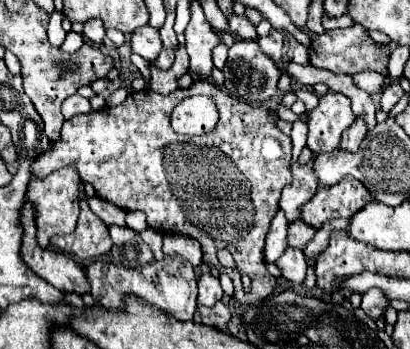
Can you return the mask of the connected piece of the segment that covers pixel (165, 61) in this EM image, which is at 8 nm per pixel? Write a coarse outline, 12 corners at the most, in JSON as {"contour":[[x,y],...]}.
{"contour":[[163,49],[153,65],[169,69],[175,59],[171,49]]}

